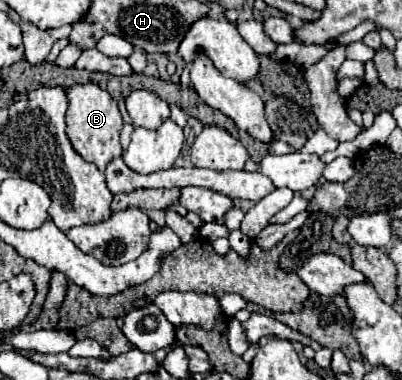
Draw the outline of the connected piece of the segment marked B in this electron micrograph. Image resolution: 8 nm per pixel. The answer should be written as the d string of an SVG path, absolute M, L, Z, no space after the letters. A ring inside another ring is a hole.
M76 84L68 88L68 100L70 108L66 114L66 134L72 140L74 150L88 162L96 164L102 172L106 170L106 164L122 154L122 146L118 142L120 130L122 130L122 116L118 110L116 100L100 90L96 84Z

